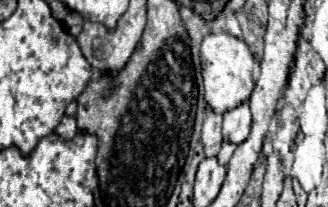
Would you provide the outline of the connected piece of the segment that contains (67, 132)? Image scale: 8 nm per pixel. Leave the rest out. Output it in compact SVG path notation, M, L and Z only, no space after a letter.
M65 116L65 118L61 120L61 124L57 126L55 134L57 134L57 136L61 136L63 140L71 140L71 138L77 134L77 124L75 124L75 118Z

